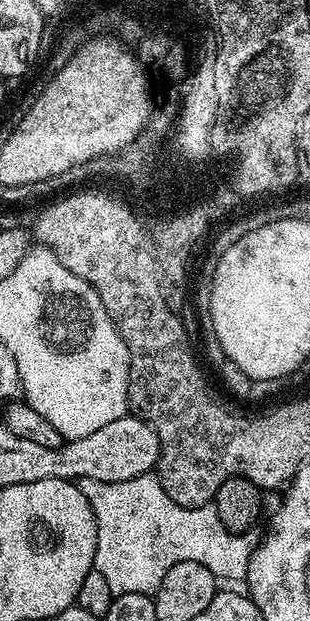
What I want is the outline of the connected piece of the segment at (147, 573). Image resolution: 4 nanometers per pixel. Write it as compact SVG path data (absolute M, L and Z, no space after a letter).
M153 473L141 474L138 477L133 477L132 480L124 481L94 481L91 478L81 479L79 483L81 490L89 499L89 502L93 506L93 512L98 520L98 546L97 554L94 557L95 569L98 570L104 580L108 582L108 586L112 589L115 597L120 595L128 595L129 592L136 592L137 594L148 594L154 595L157 593L160 584L164 580L164 576L168 574L168 570L174 567L178 563L183 563L184 560L196 560L200 564L203 564L210 572L215 576L215 579L224 580L238 580L238 582L243 581L246 577L248 564L251 563L251 558L255 554L256 548L259 546L262 534L259 529L250 530L246 534L232 534L228 532L227 528L220 521L219 512L211 504L208 506L201 506L196 509L186 509L182 505L176 504L174 500L163 490L163 486L160 484L157 475Z

